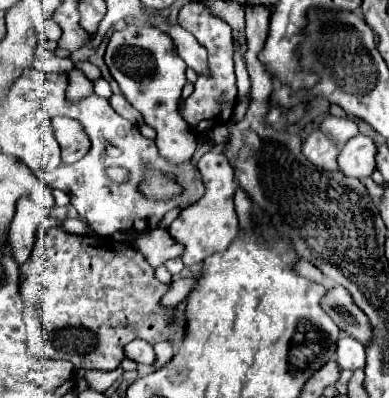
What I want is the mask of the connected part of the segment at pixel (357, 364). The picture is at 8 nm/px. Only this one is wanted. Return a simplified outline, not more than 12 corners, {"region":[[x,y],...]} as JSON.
{"region":[[349,334],[339,338],[341,370],[365,368],[365,346]]}

